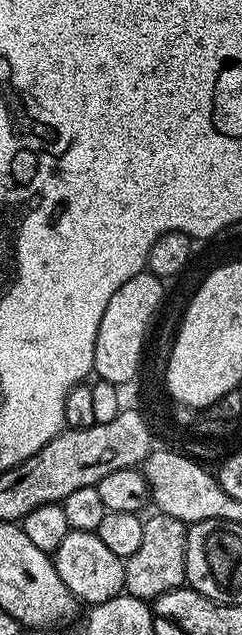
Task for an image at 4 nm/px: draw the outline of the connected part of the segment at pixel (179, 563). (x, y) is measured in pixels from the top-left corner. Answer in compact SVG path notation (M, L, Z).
M156 512L155 517L147 517L143 522L141 547L126 558L123 570L124 590L132 597L139 597L151 603L155 598L169 591L180 588L186 582L187 568L185 567L185 547L187 546L188 526L181 519L173 519L169 515Z

